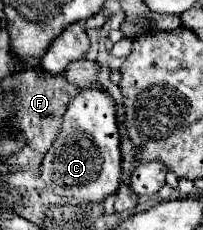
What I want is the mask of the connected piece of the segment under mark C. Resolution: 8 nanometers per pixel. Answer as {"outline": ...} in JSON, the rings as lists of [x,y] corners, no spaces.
{"outline":[[[83,89],[71,99],[61,131],[41,165],[41,177],[55,193],[99,203],[117,191],[121,181],[121,153],[115,111],[115,99],[99,89]]]}

